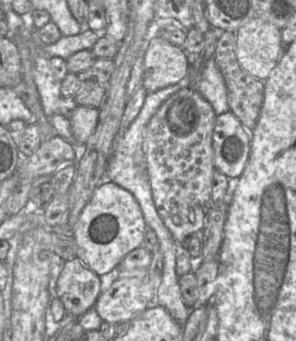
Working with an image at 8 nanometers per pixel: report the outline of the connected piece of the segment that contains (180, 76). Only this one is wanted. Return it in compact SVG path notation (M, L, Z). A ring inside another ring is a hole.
M161 37L149 38L144 52L142 85L147 93L185 82L189 56L182 47Z

